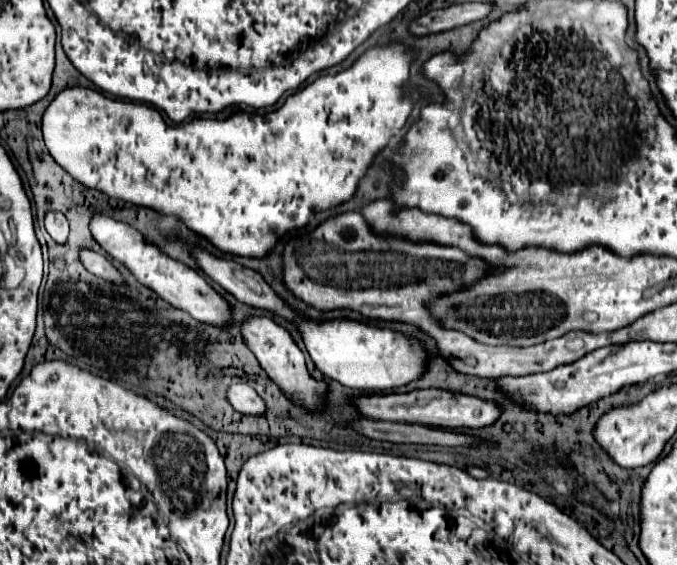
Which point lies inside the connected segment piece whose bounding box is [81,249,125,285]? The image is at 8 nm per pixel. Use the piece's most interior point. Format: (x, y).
(99, 265)

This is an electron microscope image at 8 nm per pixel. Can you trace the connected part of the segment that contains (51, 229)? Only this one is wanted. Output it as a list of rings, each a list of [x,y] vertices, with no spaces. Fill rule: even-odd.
[[[49,211],[45,217],[45,229],[47,233],[57,241],[57,243],[65,243],[67,235],[69,235],[69,223],[67,219],[59,213],[59,211]]]

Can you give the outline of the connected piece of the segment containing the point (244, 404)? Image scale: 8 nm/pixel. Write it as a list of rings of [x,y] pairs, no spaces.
[[[231,385],[229,403],[243,415],[263,415],[267,409],[263,399],[249,385]]]

